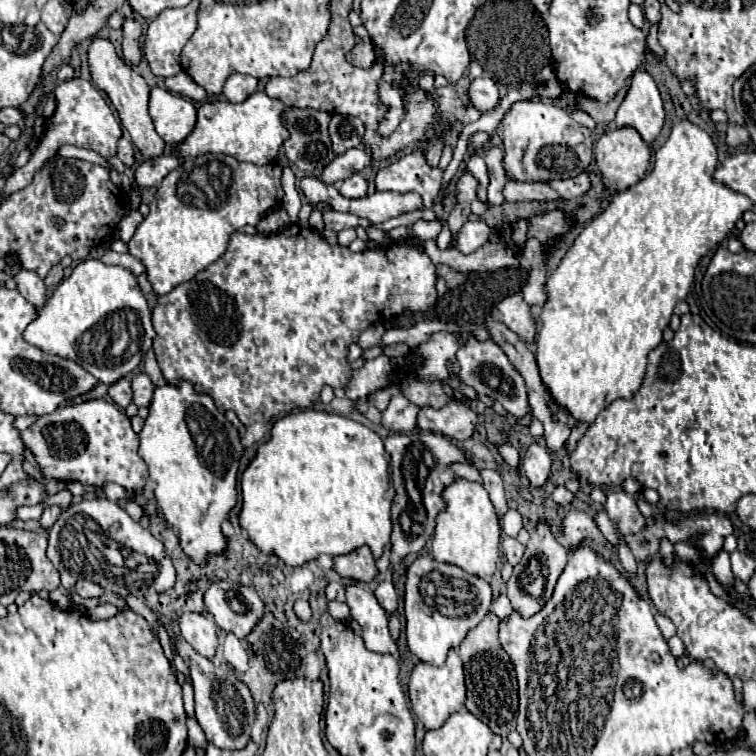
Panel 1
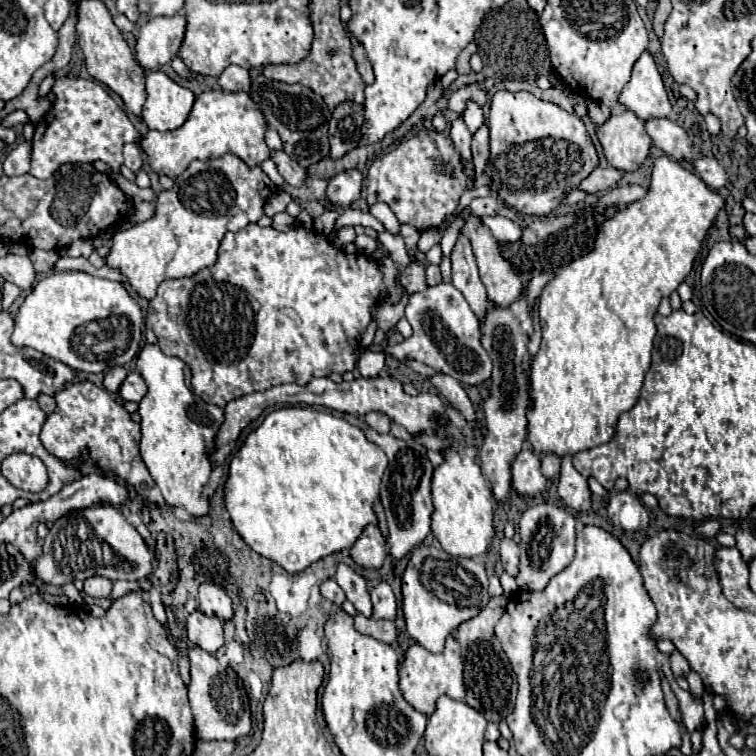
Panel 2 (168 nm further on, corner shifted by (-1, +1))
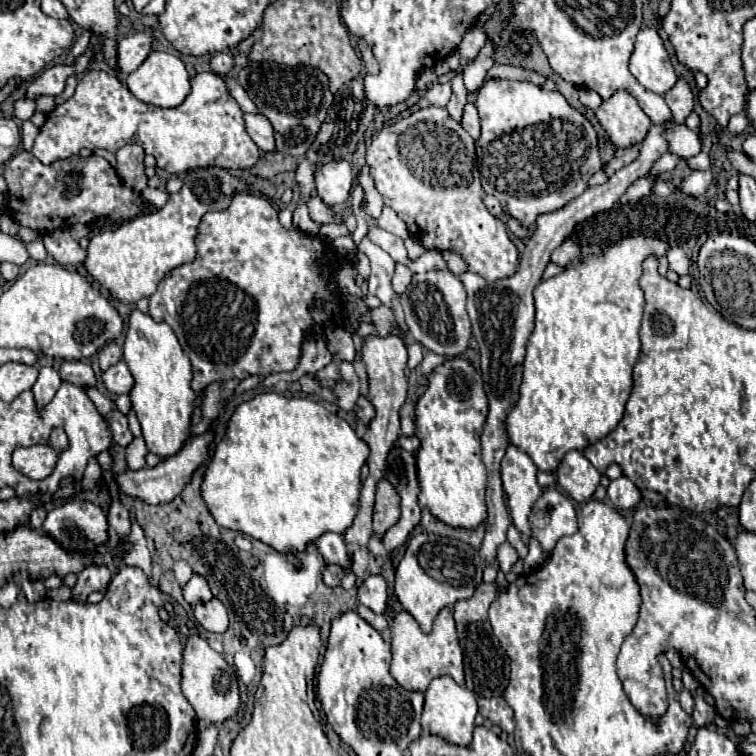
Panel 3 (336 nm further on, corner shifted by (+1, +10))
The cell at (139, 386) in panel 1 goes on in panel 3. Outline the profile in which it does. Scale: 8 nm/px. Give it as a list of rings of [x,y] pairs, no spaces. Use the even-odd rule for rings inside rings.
[[[123,360],[113,364],[111,368],[107,368],[101,374],[101,380],[103,380],[105,388],[115,396],[129,394],[129,388],[133,388],[133,376],[131,376],[131,372]]]

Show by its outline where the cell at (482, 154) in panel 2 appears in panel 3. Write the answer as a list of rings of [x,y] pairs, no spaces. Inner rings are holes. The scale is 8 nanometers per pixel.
[[[467,102],[463,108],[463,116],[461,116],[461,126],[477,140],[479,138],[479,114],[473,102]]]

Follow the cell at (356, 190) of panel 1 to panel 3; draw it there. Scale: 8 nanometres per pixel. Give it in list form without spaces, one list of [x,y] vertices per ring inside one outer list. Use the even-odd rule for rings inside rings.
[[[333,160],[323,164],[315,170],[315,186],[317,196],[327,206],[333,208],[337,204],[343,204],[349,198],[353,186],[351,164],[347,160]]]

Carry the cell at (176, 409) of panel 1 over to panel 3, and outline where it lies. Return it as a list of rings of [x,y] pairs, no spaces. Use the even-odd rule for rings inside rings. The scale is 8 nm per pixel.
[[[133,308],[125,332],[123,360],[135,380],[129,398],[149,452],[165,458],[177,454],[189,436],[189,422],[193,408],[197,406],[197,394],[189,386],[191,362],[183,354],[175,332],[167,322],[155,322],[149,314]]]

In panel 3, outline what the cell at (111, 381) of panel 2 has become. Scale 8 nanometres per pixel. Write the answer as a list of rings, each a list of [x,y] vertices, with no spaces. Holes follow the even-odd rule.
[[[113,340],[113,342],[107,342],[107,344],[99,350],[99,364],[101,364],[101,370],[105,370],[105,368],[117,364],[117,362],[121,360],[121,356],[123,356],[121,344],[115,342],[115,340]]]

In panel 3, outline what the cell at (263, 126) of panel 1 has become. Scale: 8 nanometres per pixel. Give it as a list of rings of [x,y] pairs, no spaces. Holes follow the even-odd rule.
[[[89,70],[81,76],[77,82],[75,94],[57,106],[53,112],[47,114],[45,126],[35,138],[33,144],[33,156],[39,158],[43,164],[51,164],[55,160],[65,160],[73,154],[79,154],[81,148],[105,148],[109,152],[117,152],[125,144],[139,144],[143,150],[151,156],[155,156],[157,166],[169,174],[185,174],[195,168],[207,168],[207,166],[219,166],[225,170],[247,170],[255,166],[259,160],[259,148],[251,140],[251,136],[245,132],[245,122],[243,122],[243,112],[237,106],[237,102],[231,98],[225,82],[221,76],[213,72],[199,72],[191,76],[191,92],[185,98],[181,106],[175,108],[157,108],[153,104],[145,104],[137,100],[129,88],[115,76],[115,72],[105,72],[105,70]]]

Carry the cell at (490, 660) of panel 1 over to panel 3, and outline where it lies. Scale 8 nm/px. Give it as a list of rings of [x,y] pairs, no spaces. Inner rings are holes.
[[[481,582],[471,598],[457,600],[453,606],[459,642],[461,642],[463,660],[465,660],[465,682],[471,692],[475,692],[477,696],[483,696],[483,698],[501,696],[509,684],[509,658],[507,658],[505,650],[499,646],[499,640],[495,638],[495,634],[491,632],[491,624],[487,618],[487,608],[495,598],[497,598],[495,584]]]

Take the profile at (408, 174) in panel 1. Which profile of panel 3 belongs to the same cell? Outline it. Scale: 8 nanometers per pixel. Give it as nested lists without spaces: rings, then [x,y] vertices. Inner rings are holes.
[[[419,108],[407,118],[385,126],[367,148],[367,164],[385,204],[397,212],[423,248],[457,252],[469,272],[489,282],[515,274],[519,252],[505,224],[483,204],[485,192],[475,166],[475,140],[445,108]]]

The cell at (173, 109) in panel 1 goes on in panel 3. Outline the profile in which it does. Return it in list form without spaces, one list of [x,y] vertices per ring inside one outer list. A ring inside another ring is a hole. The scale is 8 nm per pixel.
[[[153,50],[145,62],[127,76],[127,86],[147,104],[175,108],[189,94],[189,74],[177,56]]]

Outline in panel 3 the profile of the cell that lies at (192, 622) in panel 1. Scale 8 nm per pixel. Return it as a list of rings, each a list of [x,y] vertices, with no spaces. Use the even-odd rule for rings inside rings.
[[[211,598],[209,602],[197,604],[193,608],[197,622],[215,634],[223,634],[227,630],[227,608],[221,604],[219,598]]]

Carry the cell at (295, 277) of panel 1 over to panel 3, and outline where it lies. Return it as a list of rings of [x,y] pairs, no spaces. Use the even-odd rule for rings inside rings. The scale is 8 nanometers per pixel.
[[[237,192],[231,204],[221,212],[207,212],[197,228],[197,256],[189,264],[173,268],[149,298],[149,314],[155,320],[165,320],[179,338],[179,344],[193,366],[191,388],[201,392],[217,380],[243,380],[253,374],[291,372],[301,358],[301,336],[309,330],[319,332],[335,322],[339,316],[339,302],[329,290],[329,282],[319,278],[315,262],[331,268],[331,246],[317,238],[299,232],[297,228],[285,230],[277,218],[279,208],[265,196]]]

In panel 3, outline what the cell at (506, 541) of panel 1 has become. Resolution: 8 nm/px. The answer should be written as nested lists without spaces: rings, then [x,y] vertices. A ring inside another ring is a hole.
[[[509,542],[501,544],[501,548],[497,550],[497,562],[499,562],[499,568],[501,568],[505,574],[511,570],[511,566],[513,566],[517,560],[519,560],[519,556],[517,556],[515,548],[513,548]]]

